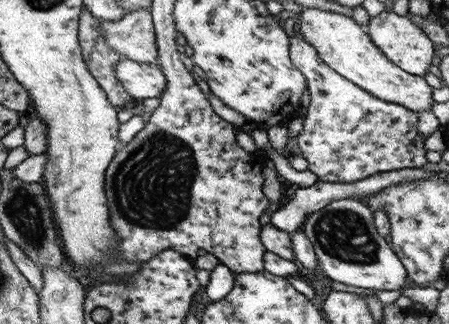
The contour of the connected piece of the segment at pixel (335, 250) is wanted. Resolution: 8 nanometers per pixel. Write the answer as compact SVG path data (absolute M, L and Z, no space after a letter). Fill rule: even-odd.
M341 198L307 213L299 228L313 248L317 270L330 280L367 290L404 289L406 270L383 237L376 231L372 213L357 199Z

